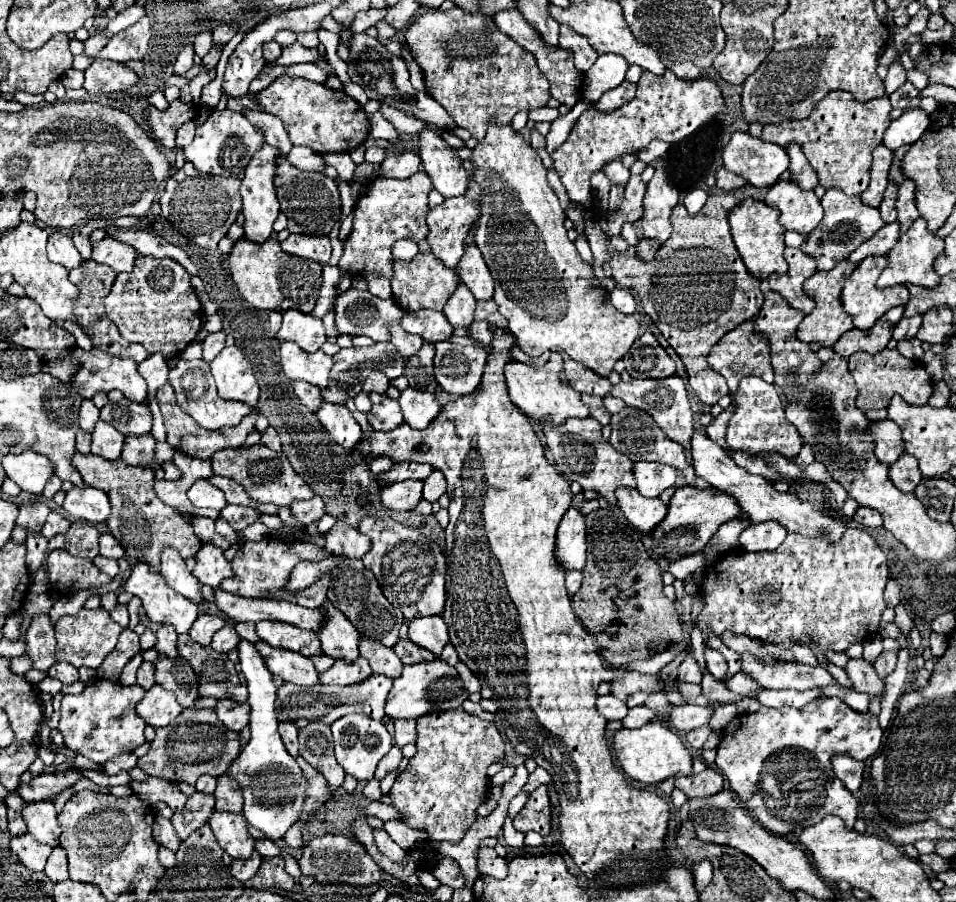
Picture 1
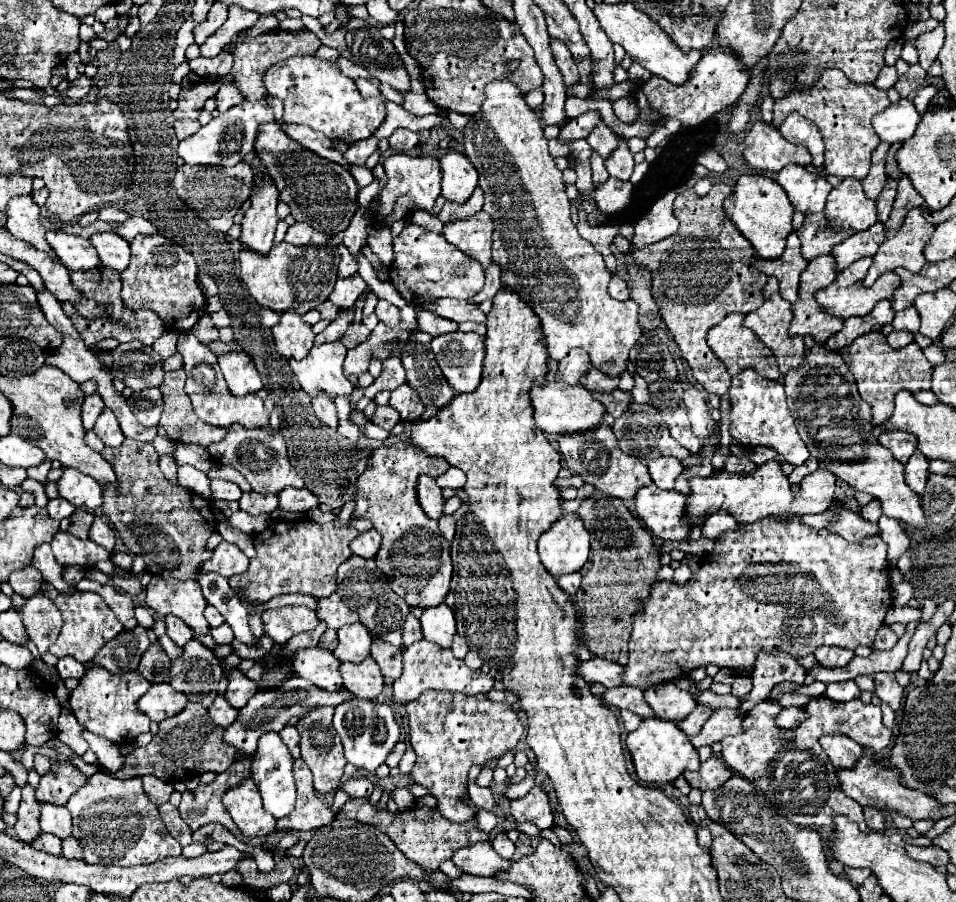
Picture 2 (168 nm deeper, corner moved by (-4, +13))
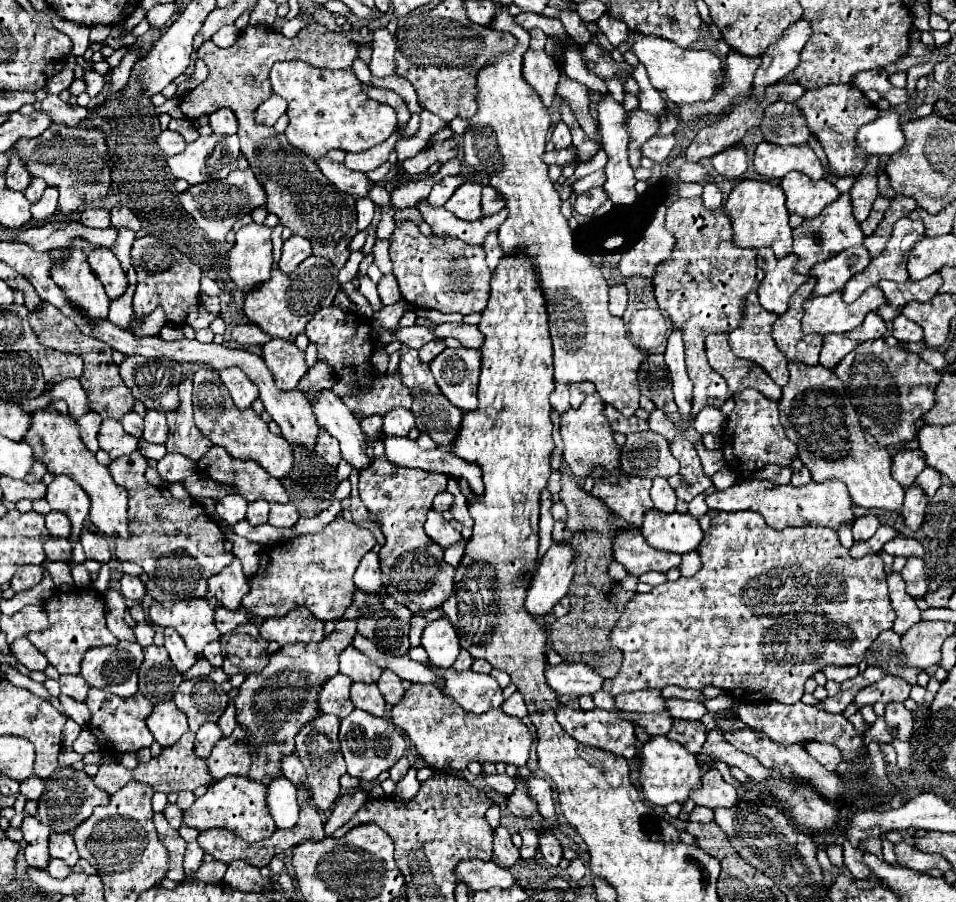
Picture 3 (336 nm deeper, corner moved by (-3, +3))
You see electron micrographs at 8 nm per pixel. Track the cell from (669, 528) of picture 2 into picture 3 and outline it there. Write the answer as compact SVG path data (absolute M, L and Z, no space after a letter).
M650 510L644 516L642 534L654 548L672 554L694 552L704 538L694 516L678 512L660 514L658 510Z

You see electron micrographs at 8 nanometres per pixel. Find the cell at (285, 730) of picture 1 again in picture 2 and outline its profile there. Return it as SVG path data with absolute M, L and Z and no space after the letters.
M285 726L279 734L281 734L283 742L287 744L291 756L293 758L299 758L299 730L295 726Z

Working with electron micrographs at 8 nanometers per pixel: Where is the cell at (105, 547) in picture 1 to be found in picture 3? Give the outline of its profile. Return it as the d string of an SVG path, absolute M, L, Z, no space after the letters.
M84 530L84 532L80 534L80 542L82 542L82 548L84 548L84 552L86 552L86 558L88 558L88 560L96 560L96 562L110 562L112 552L110 552L110 546L108 546L106 536Z

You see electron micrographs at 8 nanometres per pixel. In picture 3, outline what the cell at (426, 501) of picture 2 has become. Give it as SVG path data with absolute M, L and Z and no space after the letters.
M430 510L430 512L428 512L428 520L426 520L424 528L426 528L426 534L428 534L438 546L442 546L444 550L450 548L450 546L454 546L454 544L458 544L458 542L462 540L460 532L456 532L456 530L450 526L450 522L446 522L446 520L442 518L442 514L436 512L436 510Z

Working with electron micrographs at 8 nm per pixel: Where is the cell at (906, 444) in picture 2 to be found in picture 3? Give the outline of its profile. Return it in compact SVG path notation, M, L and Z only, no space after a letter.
M902 450L892 458L892 478L908 488L916 476L926 468L926 458L922 450Z

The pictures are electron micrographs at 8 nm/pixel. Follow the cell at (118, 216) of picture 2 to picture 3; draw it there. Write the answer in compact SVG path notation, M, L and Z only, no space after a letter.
M116 204L112 208L112 226L114 228L130 228L130 230L138 232L140 230L140 218L126 204Z

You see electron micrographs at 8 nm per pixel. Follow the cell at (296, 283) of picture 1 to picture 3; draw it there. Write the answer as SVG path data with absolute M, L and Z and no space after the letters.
M308 256L300 264L300 268L292 274L280 274L280 270L274 268L272 278L264 282L264 286L260 286L256 294L244 296L244 314L270 338L282 338L294 342L296 336L304 332L306 324L312 320L312 314L334 302L340 290L340 282L336 276L338 276L336 266L332 266L332 262L320 256Z

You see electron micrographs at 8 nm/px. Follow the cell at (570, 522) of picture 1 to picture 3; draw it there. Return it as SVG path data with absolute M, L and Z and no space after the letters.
M552 544L528 586L524 608L532 616L546 616L570 588L574 578L574 550L570 544Z

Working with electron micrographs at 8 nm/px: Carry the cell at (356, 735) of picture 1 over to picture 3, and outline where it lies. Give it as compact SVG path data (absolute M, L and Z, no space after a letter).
M354 710L340 726L340 750L344 754L348 774L360 780L376 780L380 772L390 770L406 750L404 734L386 718L376 718L364 710Z

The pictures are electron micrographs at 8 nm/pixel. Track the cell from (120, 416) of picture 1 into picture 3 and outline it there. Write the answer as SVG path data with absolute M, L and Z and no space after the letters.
M156 410L148 412L144 418L144 440L150 444L164 444L168 438L168 424L166 424L166 414L160 414Z

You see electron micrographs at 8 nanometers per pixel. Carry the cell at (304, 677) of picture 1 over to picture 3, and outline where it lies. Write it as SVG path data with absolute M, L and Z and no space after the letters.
M336 674L334 678L330 678L324 690L320 690L322 712L336 714L340 720L346 718L354 710L354 704L350 700L350 686L352 686L352 680L344 674Z

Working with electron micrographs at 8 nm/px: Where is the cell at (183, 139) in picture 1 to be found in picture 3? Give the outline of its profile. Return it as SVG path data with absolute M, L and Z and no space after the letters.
M164 130L158 134L156 138L158 142L158 148L164 156L174 156L174 154L180 154L184 148L186 148L186 142L184 138L178 134L178 132L172 132L172 130Z

